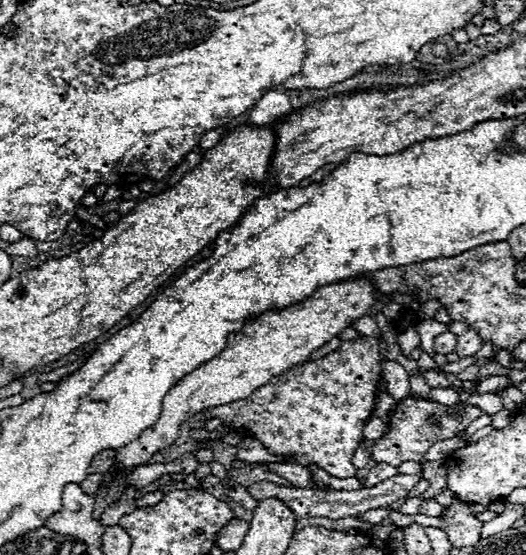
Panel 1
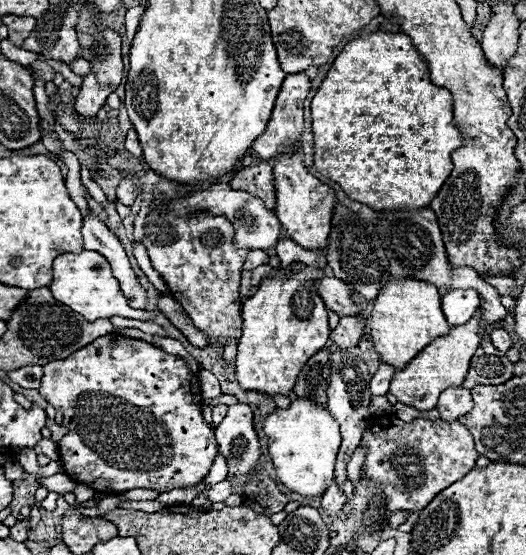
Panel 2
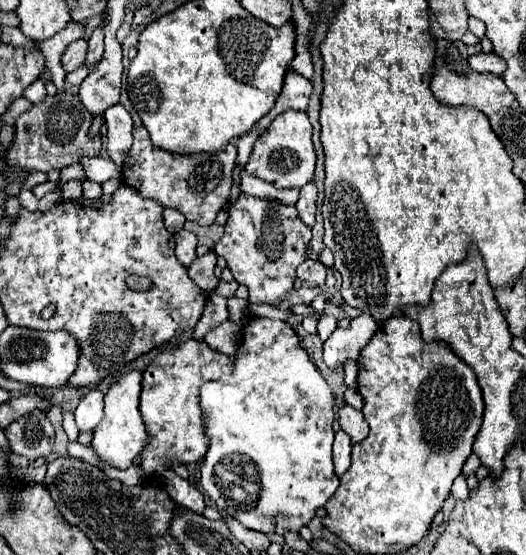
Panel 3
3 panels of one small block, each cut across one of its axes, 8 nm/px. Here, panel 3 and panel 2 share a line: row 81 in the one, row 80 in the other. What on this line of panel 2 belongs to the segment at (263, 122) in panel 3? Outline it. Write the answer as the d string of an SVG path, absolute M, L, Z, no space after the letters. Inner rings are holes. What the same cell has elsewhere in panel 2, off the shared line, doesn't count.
M300 74L300 76L286 76L284 82L282 82L282 88L280 88L280 94L276 98L276 104L274 104L274 112L272 112L272 118L264 130L264 134L260 134L254 144L252 144L252 150L256 152L258 158L262 160L272 160L276 156L280 156L286 148L298 148L300 146L300 138L302 138L302 130L304 130L304 122L302 122L302 104L308 96L308 90L310 90L310 80L306 74Z

